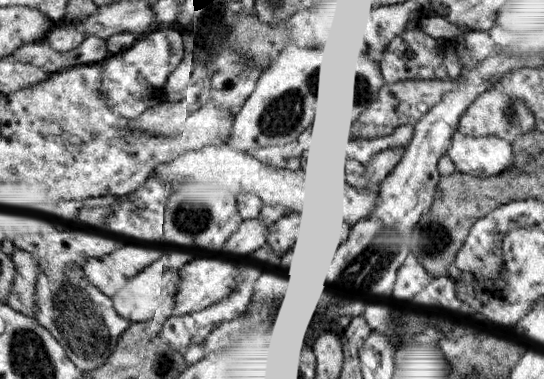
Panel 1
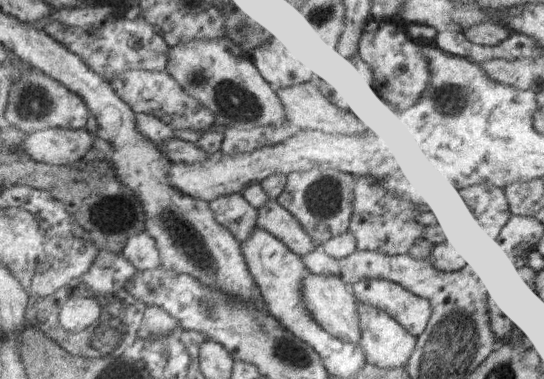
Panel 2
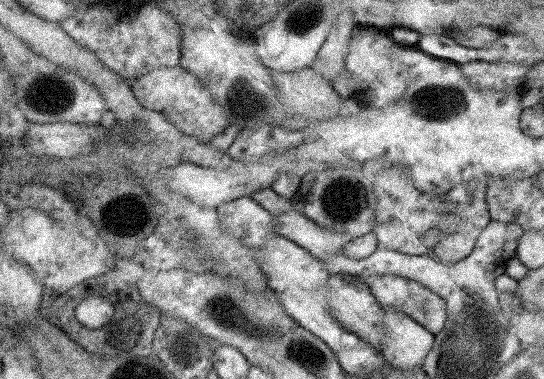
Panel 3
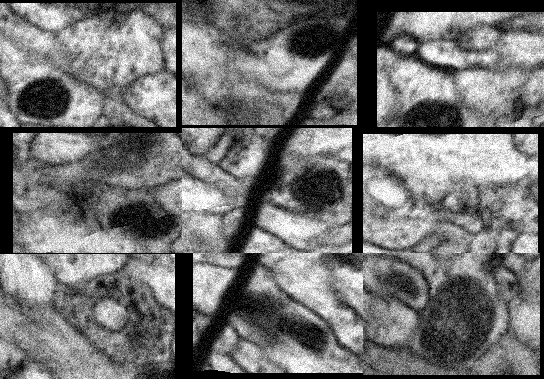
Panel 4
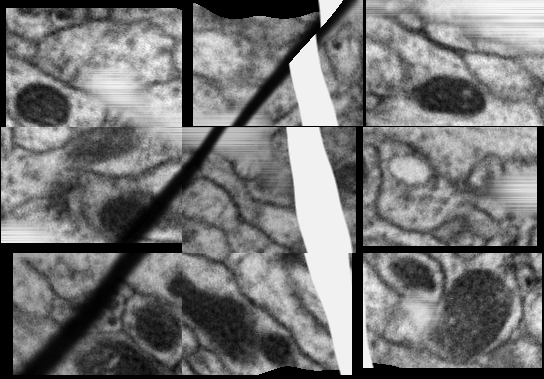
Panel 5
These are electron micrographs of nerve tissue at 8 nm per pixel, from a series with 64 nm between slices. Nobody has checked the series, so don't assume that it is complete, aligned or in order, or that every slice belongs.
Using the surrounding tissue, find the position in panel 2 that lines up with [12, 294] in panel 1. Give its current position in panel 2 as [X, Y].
[508, 328]

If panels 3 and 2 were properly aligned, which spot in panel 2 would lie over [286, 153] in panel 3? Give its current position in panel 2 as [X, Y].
[275, 151]

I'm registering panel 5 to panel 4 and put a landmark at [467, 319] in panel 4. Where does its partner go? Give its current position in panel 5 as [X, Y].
[481, 314]

